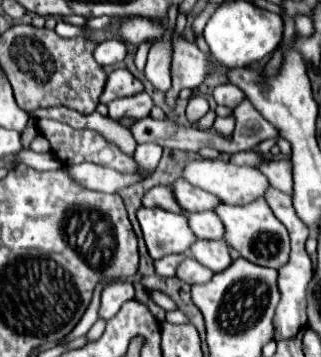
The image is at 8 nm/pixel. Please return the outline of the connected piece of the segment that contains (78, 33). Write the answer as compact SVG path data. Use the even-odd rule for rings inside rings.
M57 22L55 32L61 38L87 38L87 32L83 28L77 28L77 26L71 26L71 24L65 24L65 22Z

